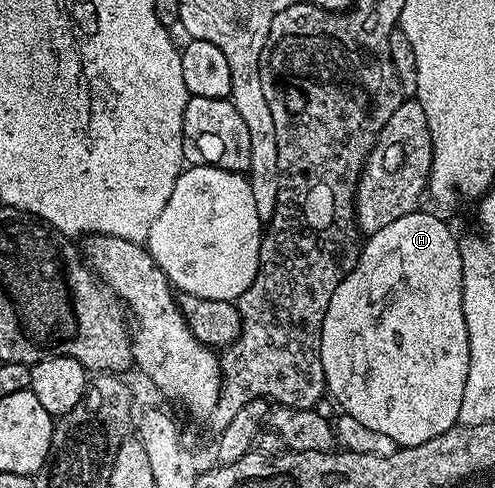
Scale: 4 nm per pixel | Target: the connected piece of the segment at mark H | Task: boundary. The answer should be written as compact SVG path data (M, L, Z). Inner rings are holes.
M417 210L397 218L379 232L369 233L370 240L361 245L358 254L358 264L336 286L332 298L328 302L328 310L324 314L322 323L322 335L318 337L318 353L320 362L324 366L324 378L326 379L327 393L336 403L342 407L341 411L347 416L356 418L364 426L371 430L377 430L392 442L396 442L399 448L411 448L420 446L436 434L444 434L453 424L458 423L460 414L460 402L464 398L464 382L468 382L468 366L470 355L468 354L468 326L464 326L464 294L462 293L462 246L459 237L454 237L454 232L445 224L441 215L433 211L424 212Z

